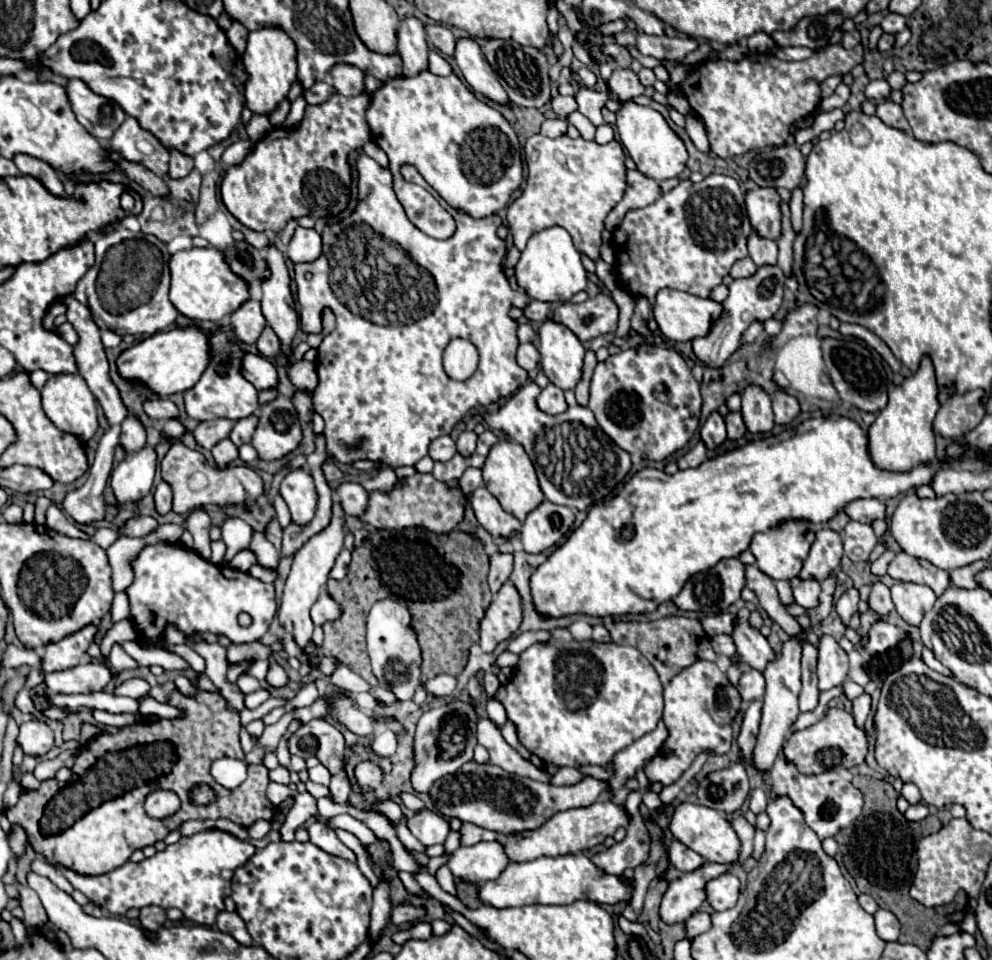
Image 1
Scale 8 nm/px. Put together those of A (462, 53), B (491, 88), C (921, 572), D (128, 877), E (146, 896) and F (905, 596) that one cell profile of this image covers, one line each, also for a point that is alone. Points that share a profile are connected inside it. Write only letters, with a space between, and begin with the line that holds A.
A B
C
D E
F

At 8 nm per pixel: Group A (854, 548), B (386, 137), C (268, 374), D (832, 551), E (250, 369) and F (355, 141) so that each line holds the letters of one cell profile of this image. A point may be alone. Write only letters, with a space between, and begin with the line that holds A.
A
B
C E
D
F

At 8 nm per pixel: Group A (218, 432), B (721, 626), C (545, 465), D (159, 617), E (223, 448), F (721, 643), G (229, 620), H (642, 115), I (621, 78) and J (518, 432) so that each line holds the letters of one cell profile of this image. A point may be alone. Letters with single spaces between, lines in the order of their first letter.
A
B
C J
D G
E
F
H
I

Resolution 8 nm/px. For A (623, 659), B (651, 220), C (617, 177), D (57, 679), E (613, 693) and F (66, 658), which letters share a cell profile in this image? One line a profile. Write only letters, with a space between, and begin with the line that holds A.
A E
B
C
D
F

